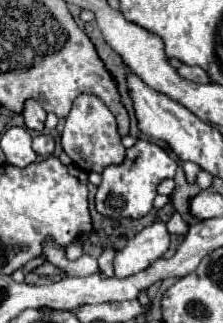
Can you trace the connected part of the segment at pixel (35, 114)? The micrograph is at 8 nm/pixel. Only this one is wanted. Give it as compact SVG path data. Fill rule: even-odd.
M28 99L28 101L24 103L22 117L24 117L24 123L26 123L26 127L28 127L28 129L32 129L32 131L42 131L42 129L44 129L46 111L40 107L40 103L38 103L38 101Z

